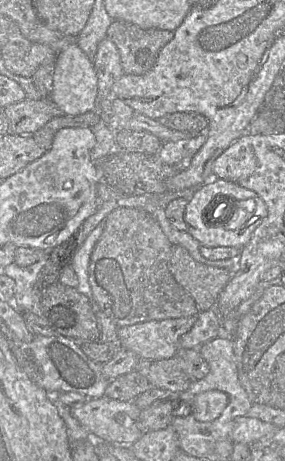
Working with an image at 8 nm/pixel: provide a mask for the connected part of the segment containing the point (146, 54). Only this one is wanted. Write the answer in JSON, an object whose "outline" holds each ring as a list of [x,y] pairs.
{"outline":[[[113,20],[107,37],[116,45],[124,74],[142,75],[150,71],[161,49],[174,37],[174,31],[142,29],[134,24]]]}

